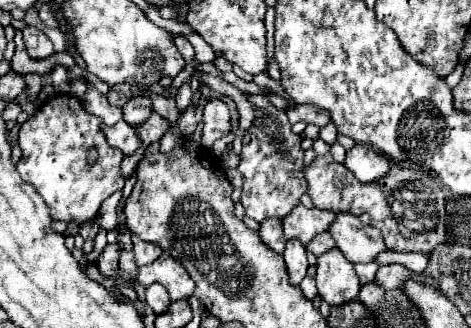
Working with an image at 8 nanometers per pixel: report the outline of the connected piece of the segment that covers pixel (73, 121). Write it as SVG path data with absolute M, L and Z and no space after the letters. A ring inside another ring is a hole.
M55 96L47 100L35 116L21 124L19 146L23 150L17 170L21 178L35 186L39 196L49 206L53 220L63 222L91 222L97 218L97 212L105 198L113 192L123 190L121 160L125 154L107 144L101 130L101 118L89 114L75 96ZM95 146L99 150L99 160L95 164L85 162L85 150Z

